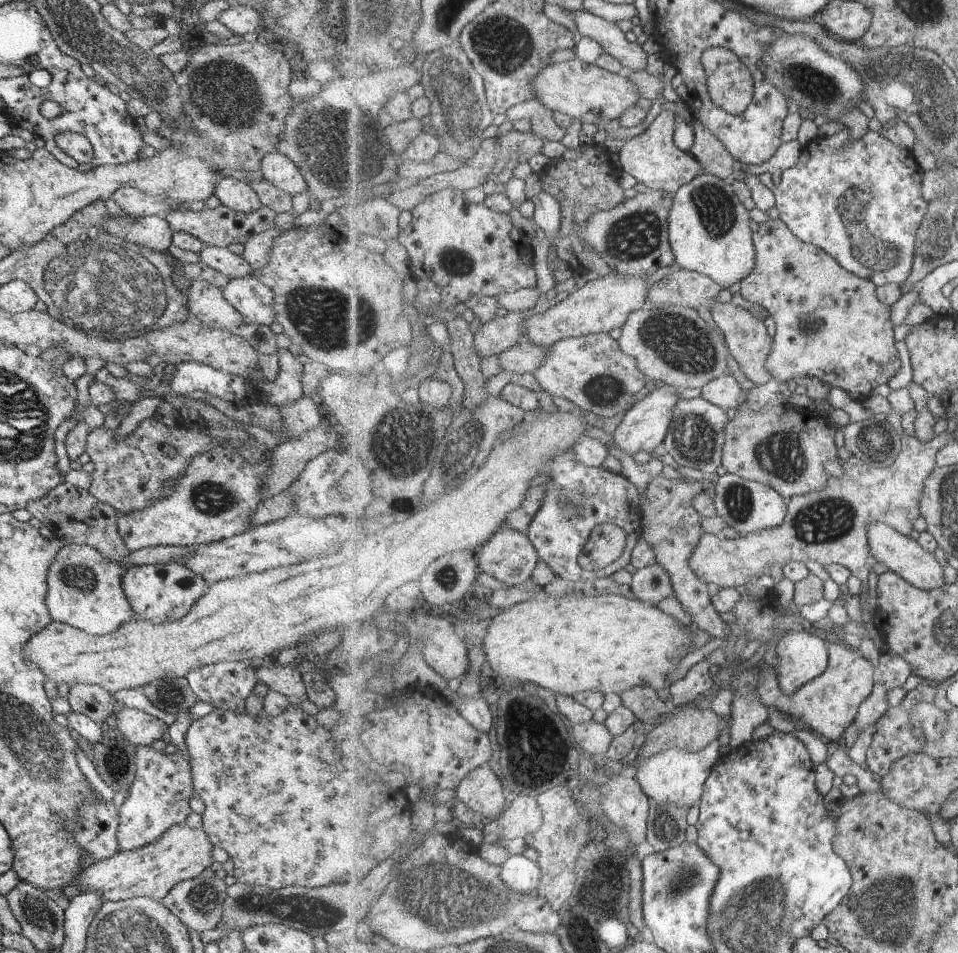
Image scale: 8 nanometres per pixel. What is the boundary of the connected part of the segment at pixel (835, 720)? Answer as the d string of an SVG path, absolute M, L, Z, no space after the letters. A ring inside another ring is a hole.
M829 644L830 661L828 669L820 677L804 684L791 696L786 695L779 685L778 676L771 668L764 669L757 686L760 701L768 707L776 707L787 716L795 715L814 732L831 741L843 737L845 730L856 722L861 705L872 695L878 681L878 669L871 666L859 652L854 652L846 644ZM767 674L767 680L765 680Z

